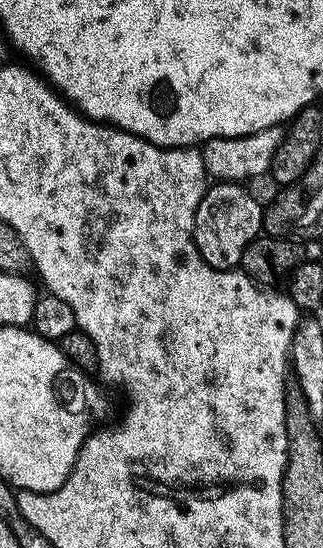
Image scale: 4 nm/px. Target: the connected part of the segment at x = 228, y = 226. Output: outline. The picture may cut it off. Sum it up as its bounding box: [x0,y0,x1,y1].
[192,182,263,272]

